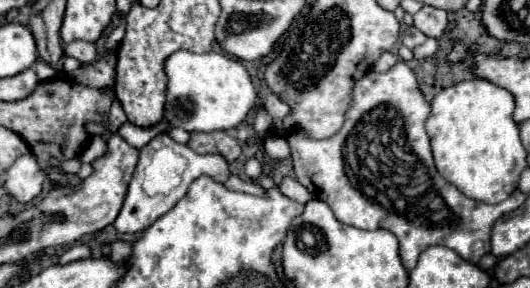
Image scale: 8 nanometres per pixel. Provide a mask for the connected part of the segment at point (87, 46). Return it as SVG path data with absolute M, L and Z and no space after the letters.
M75 40L75 42L69 42L63 50L65 50L65 56L71 56L71 58L79 60L81 64L91 64L97 60L97 50L95 50L95 44L91 44L91 42Z

